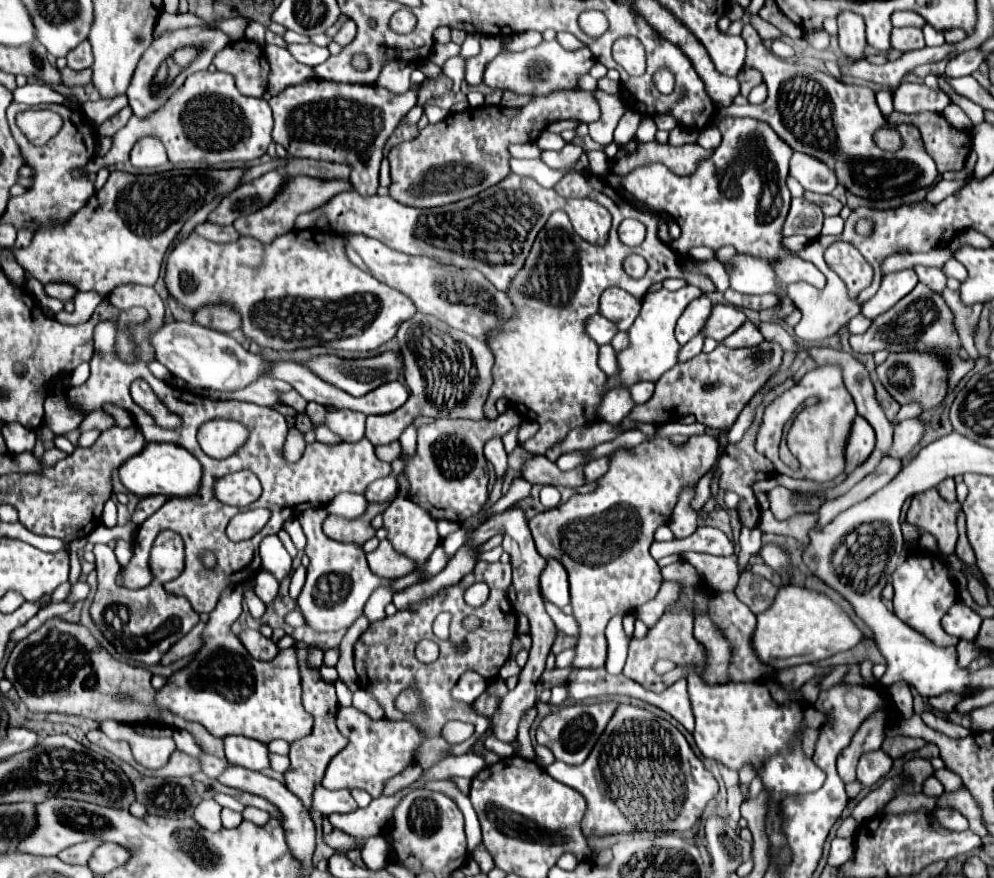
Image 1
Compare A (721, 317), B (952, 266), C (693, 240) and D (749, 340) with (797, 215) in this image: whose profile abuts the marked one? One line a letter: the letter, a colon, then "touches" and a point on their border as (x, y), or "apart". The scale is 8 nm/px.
A: apart
B: apart
C: touches (786, 217)
D: apart

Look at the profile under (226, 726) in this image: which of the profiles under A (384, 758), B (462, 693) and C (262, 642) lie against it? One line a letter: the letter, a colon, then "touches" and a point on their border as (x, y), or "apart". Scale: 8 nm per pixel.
A: apart
B: apart
C: touches (251, 654)

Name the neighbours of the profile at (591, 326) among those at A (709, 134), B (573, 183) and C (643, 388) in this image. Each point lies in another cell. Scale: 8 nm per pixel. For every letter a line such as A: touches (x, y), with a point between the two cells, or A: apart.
A: apart
B: touches (586, 333)
C: apart

